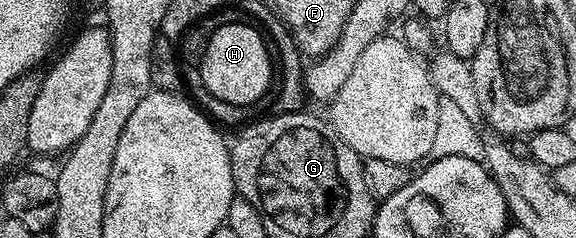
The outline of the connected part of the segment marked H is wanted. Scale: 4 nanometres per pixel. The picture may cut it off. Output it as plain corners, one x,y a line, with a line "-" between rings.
239,22
219,26
211,35
211,39
205,42
205,54
200,64
203,83
207,91
215,99
221,99
226,103
253,106
268,90
275,74
275,61
268,53
265,46
266,40
266,34
253,23

